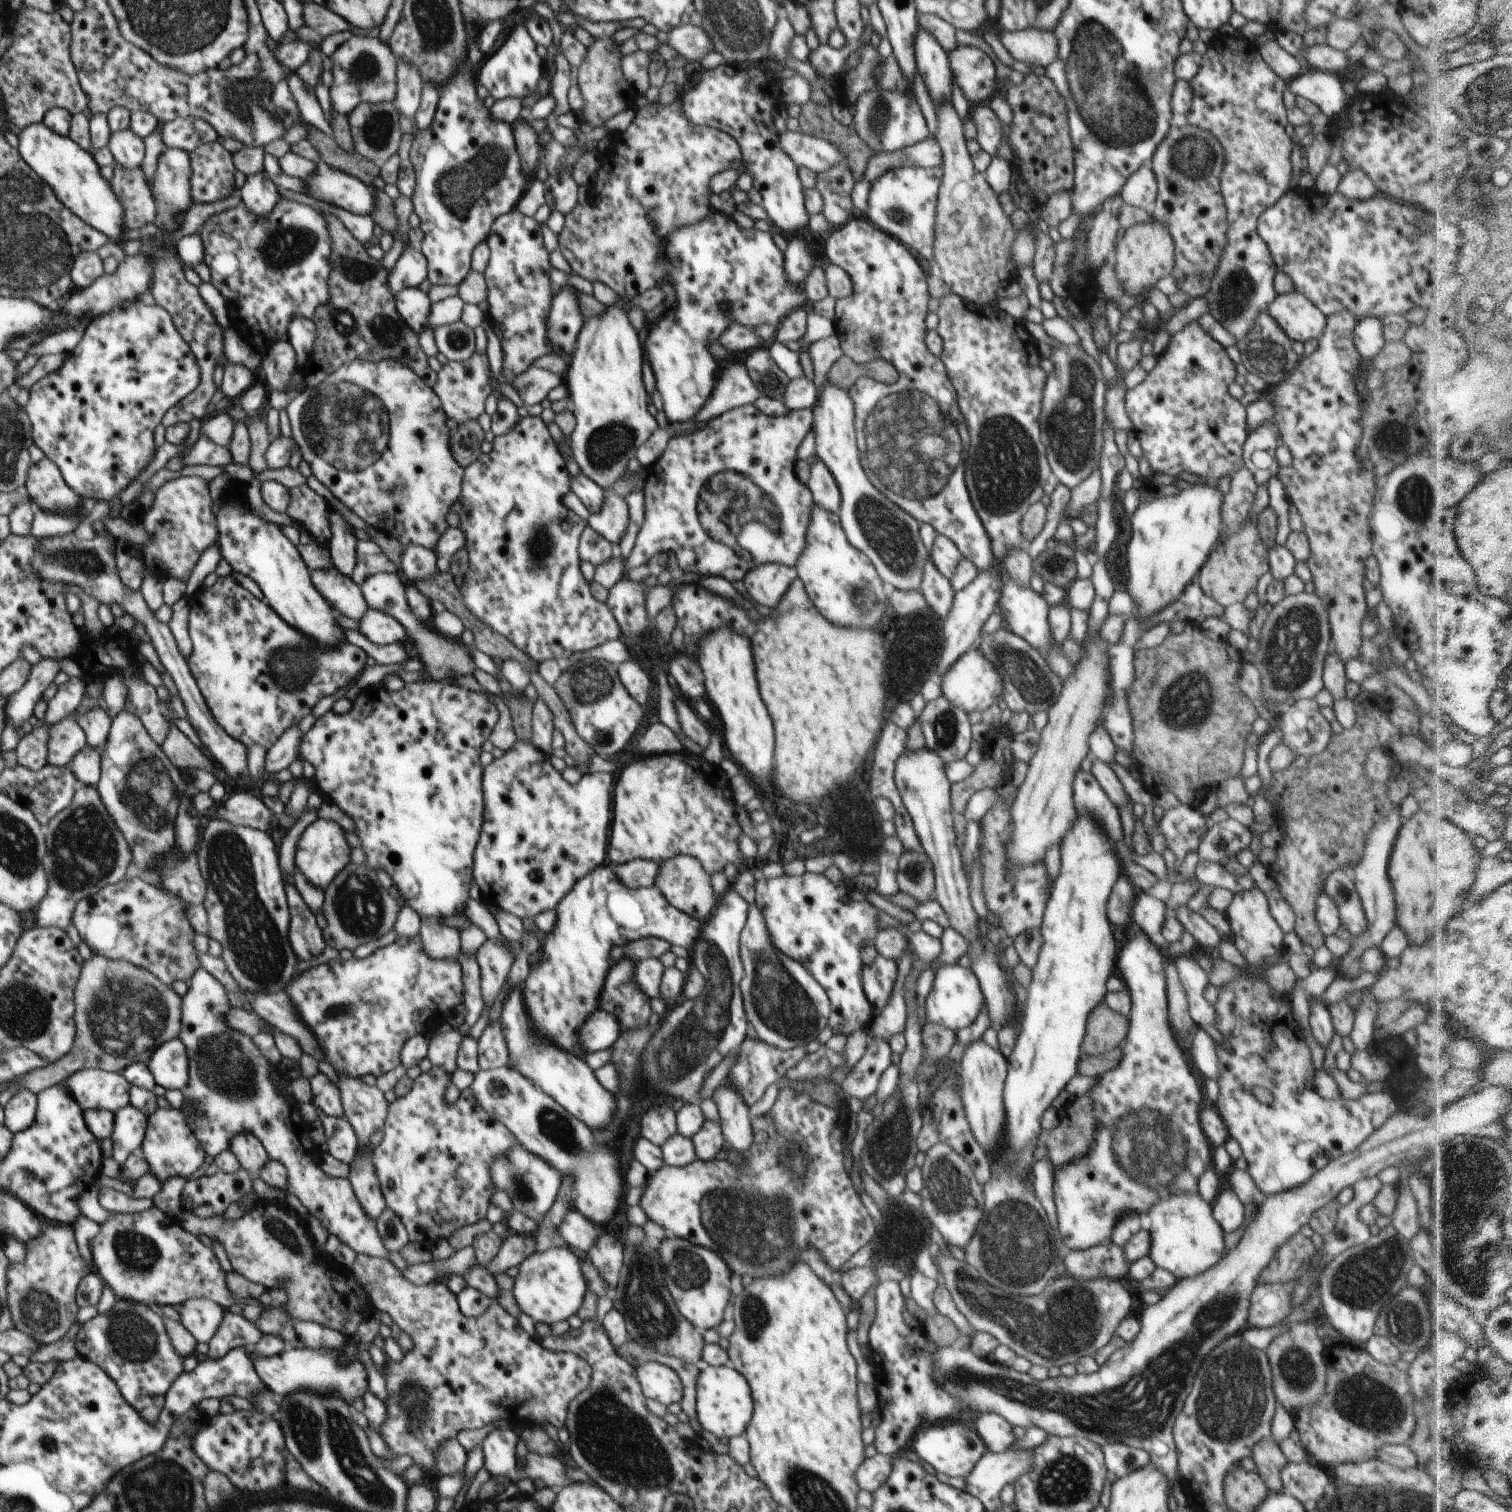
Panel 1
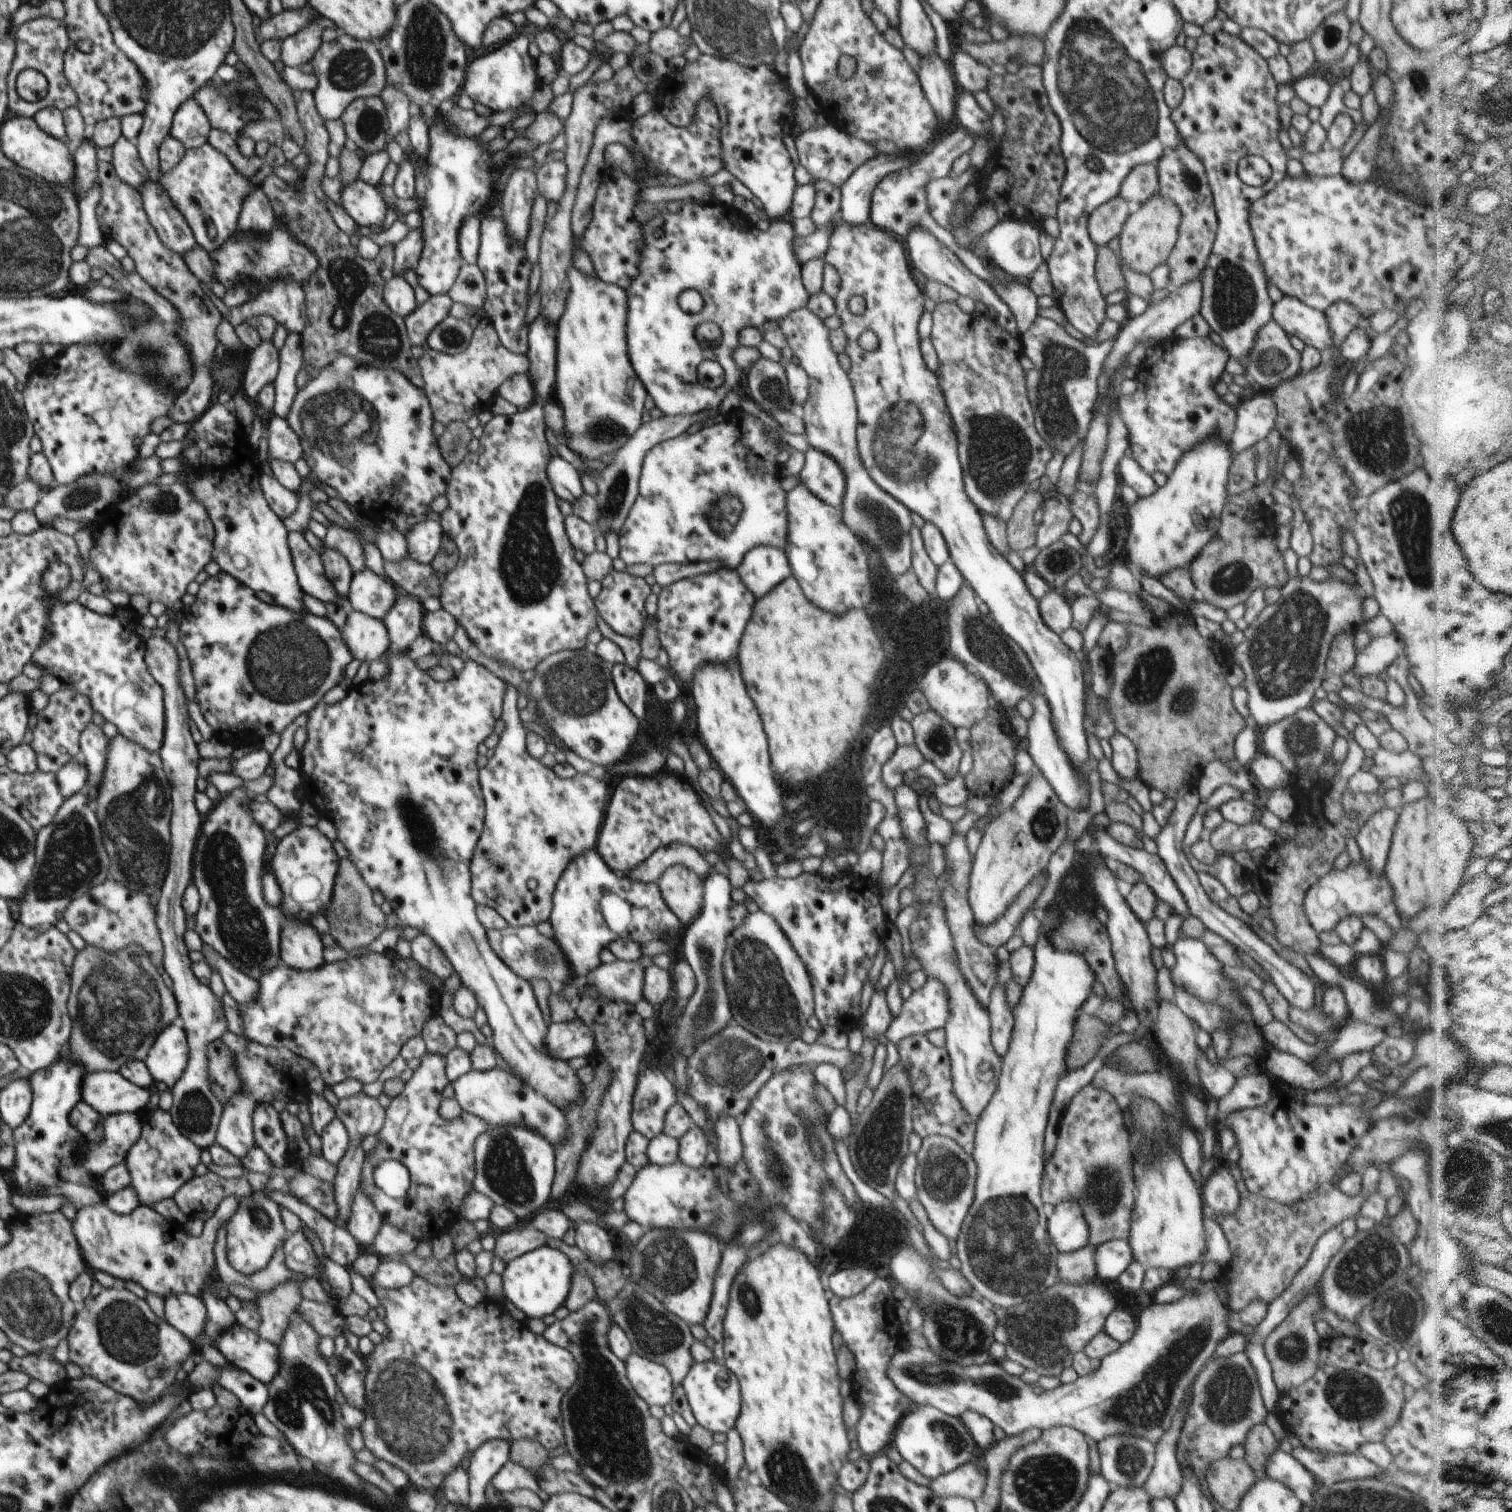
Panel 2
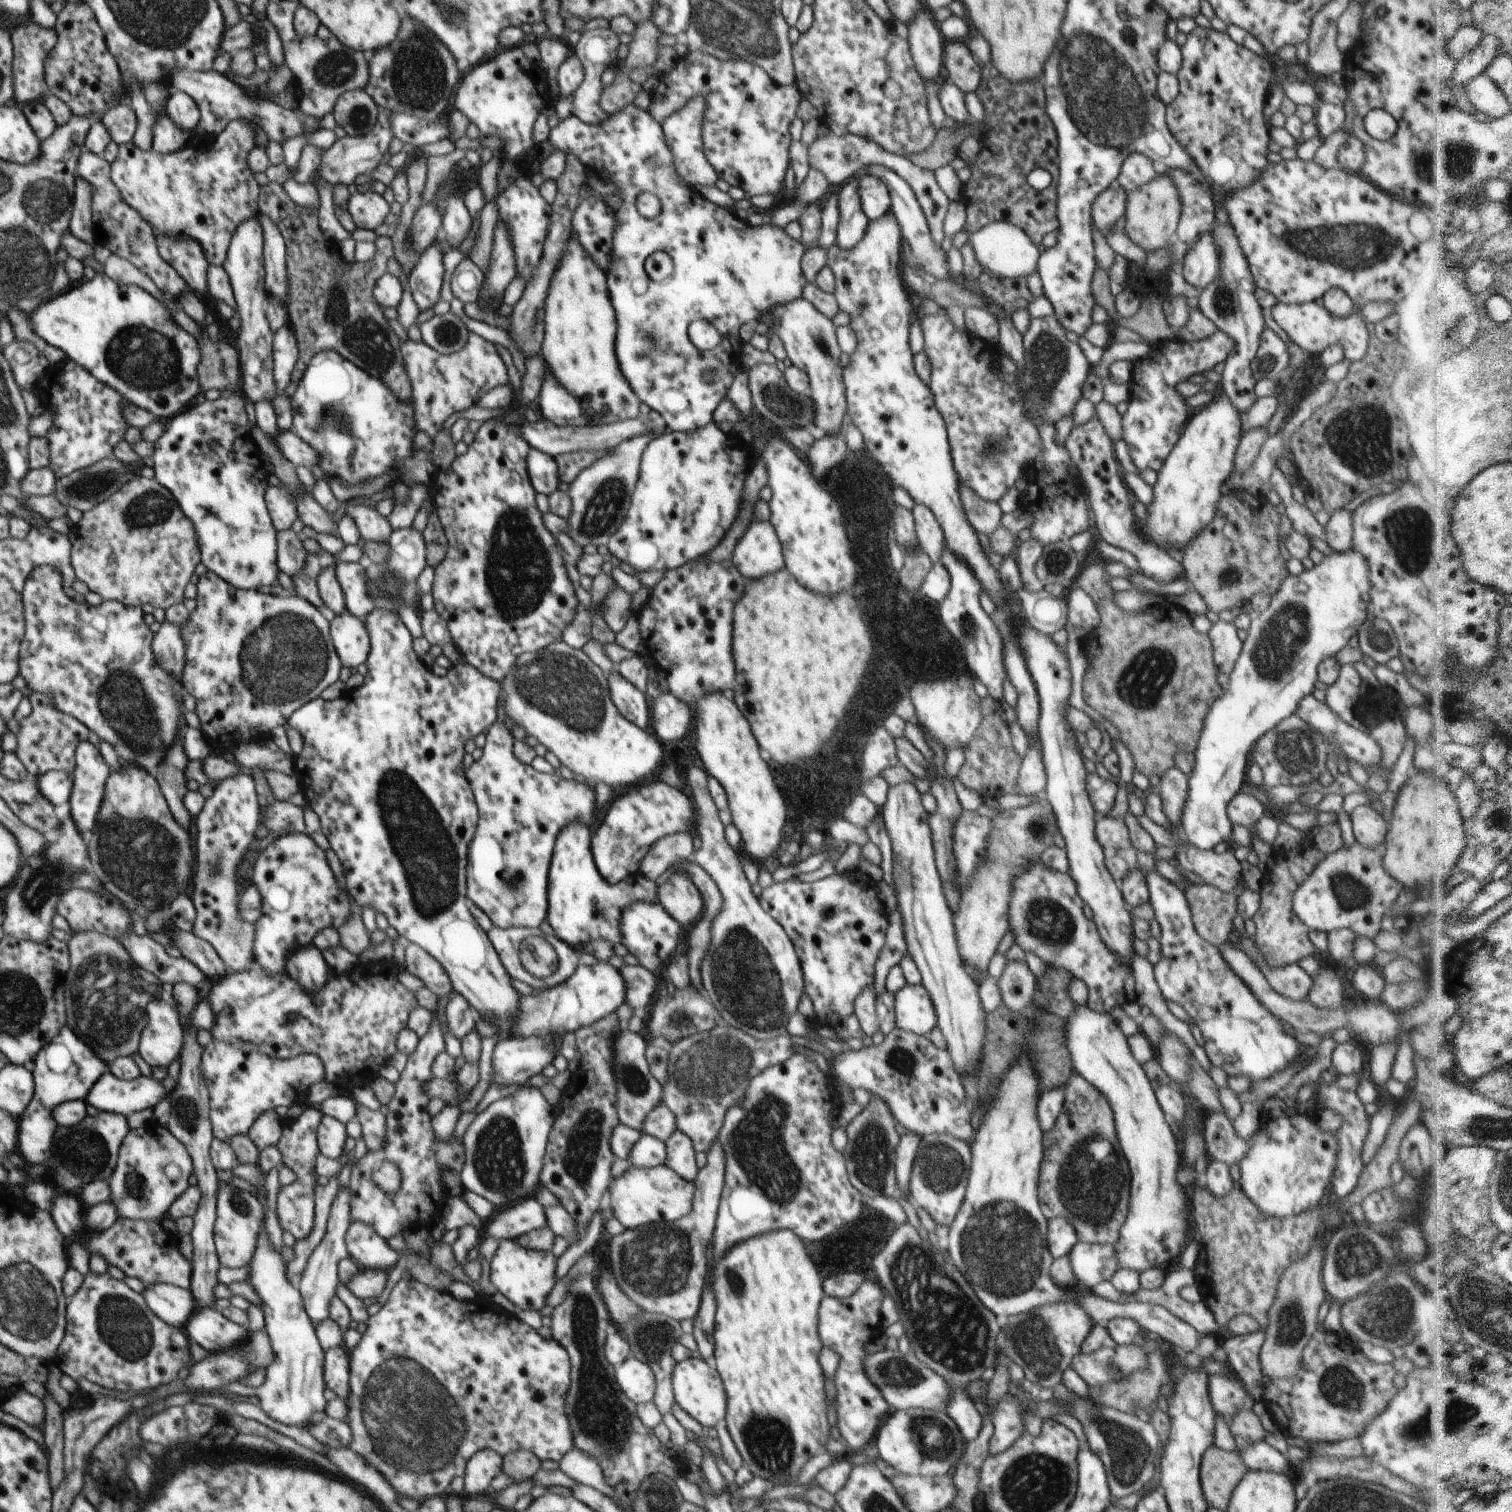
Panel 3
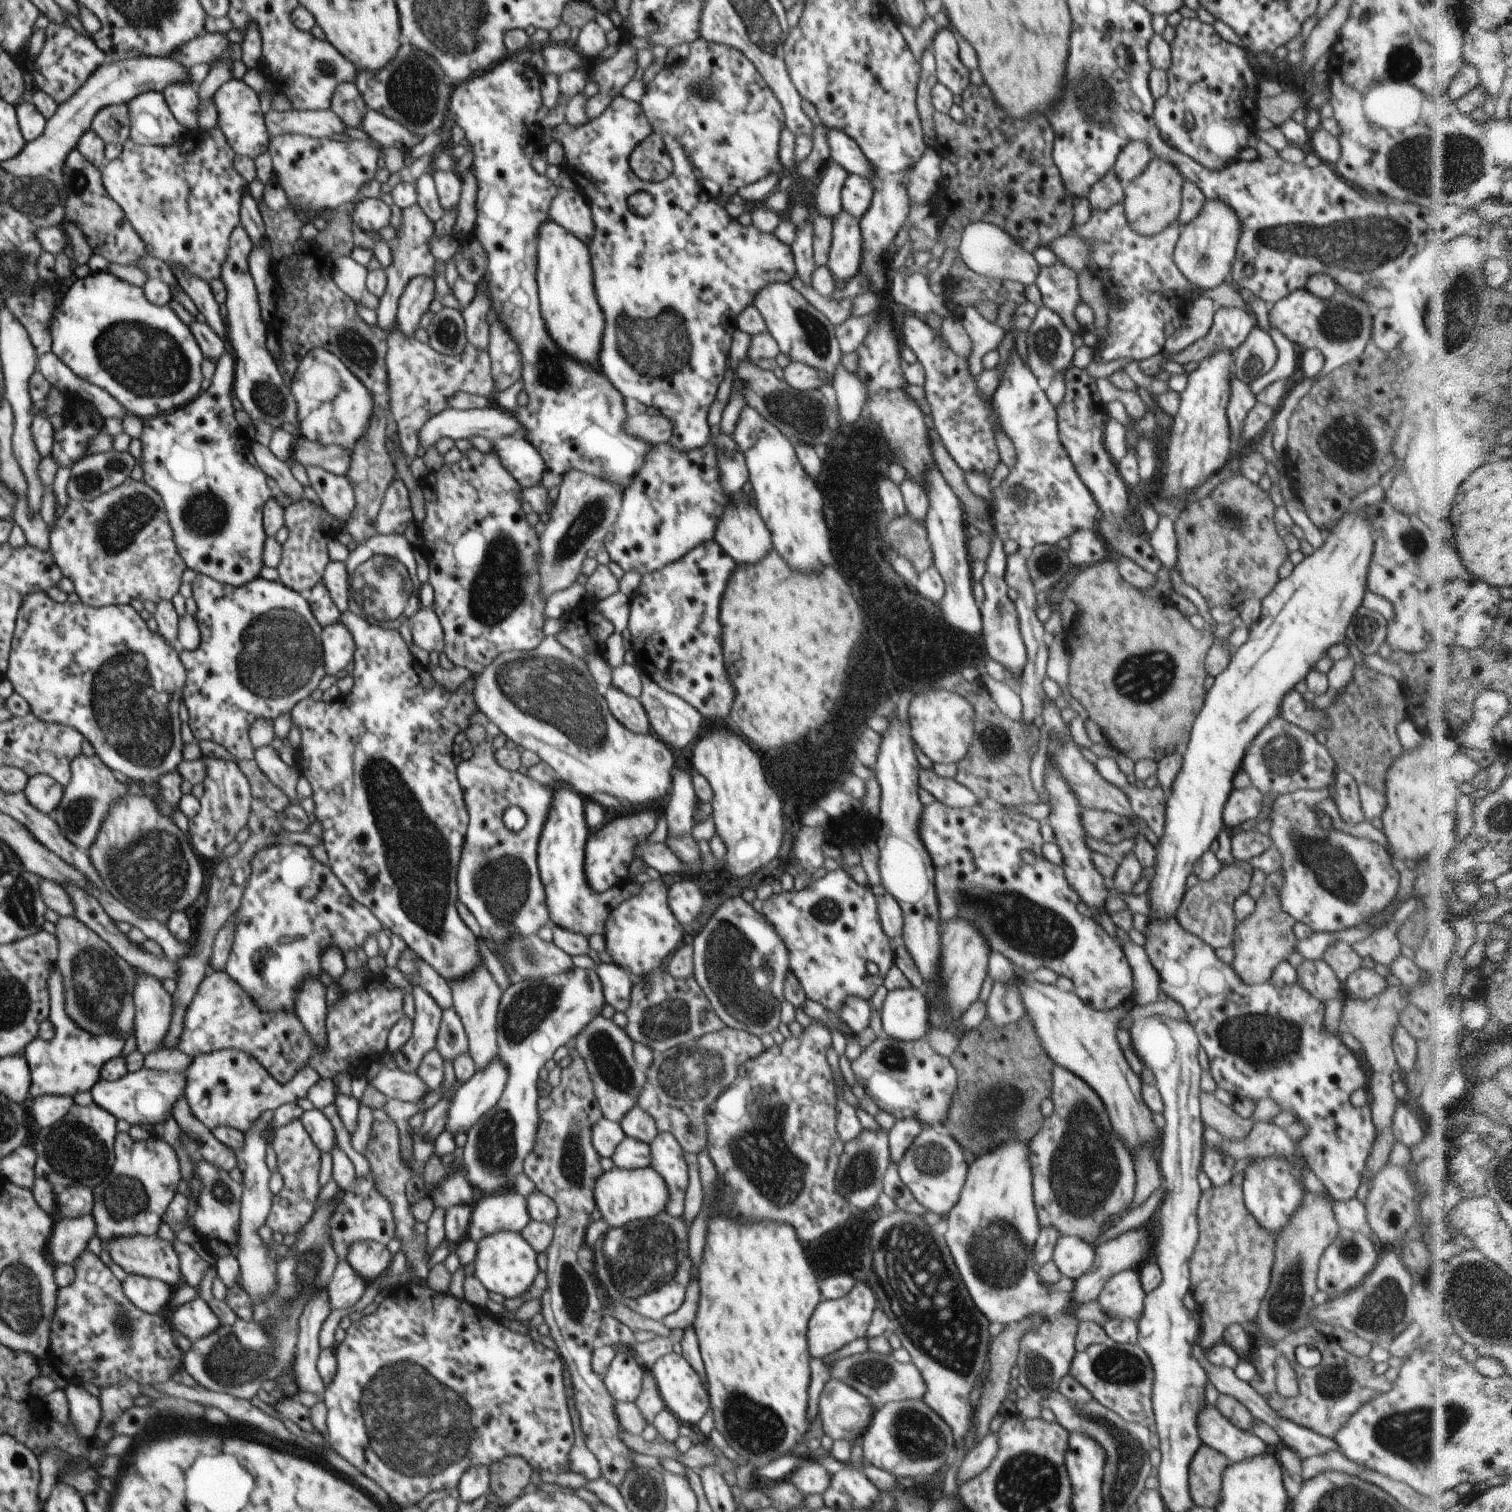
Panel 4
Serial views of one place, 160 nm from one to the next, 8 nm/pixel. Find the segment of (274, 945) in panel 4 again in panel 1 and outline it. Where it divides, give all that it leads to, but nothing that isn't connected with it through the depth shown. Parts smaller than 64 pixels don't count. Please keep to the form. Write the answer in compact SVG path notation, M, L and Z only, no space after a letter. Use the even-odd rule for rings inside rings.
M319 817L304 829L295 852L295 865L297 870L306 875L315 887L324 890L351 862L350 850L352 848L344 837L345 832L335 821Z

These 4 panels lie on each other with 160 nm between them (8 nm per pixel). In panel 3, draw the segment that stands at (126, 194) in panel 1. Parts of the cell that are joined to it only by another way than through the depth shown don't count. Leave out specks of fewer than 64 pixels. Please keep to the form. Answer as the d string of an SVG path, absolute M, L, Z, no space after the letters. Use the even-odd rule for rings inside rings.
M92 151L82 154L78 161L77 176L88 181L94 188L91 206L91 221L93 240L106 246L113 254L129 260L137 266L152 282L164 292L168 298L177 299L188 290L192 291L187 281L179 272L163 259L158 249L156 234L151 224L135 208L132 208L123 198L116 184L111 179L111 164Z

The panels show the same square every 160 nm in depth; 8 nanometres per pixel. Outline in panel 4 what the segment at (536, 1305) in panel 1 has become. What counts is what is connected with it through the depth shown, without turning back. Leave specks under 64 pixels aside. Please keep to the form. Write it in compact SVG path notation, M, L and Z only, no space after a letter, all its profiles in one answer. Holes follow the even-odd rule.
M498 1231L477 1241L474 1275L490 1292L497 1292L505 1298L520 1298L528 1292L540 1272L536 1256L537 1252L520 1233Z

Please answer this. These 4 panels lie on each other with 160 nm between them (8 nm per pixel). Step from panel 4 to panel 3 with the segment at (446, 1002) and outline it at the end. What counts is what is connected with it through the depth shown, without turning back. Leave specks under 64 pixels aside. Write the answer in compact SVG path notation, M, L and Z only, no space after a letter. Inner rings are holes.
M406 943L404 969L416 975L440 1000L453 990L452 981L444 967L418 944Z

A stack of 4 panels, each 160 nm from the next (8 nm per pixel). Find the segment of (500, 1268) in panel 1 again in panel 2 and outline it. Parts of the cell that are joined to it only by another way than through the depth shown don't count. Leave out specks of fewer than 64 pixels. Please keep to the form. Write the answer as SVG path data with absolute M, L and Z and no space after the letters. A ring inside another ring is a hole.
M533 1226L504 1231L496 1237L495 1256L500 1257L506 1264L547 1244L547 1236Z

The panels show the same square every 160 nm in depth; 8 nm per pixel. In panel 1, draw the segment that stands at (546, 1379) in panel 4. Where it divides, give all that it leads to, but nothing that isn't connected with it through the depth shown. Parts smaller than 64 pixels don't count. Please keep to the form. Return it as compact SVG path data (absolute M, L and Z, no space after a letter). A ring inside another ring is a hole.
M357 1253L355 1261L349 1272L352 1274L352 1278L356 1279L361 1284L361 1287L368 1293L369 1300L372 1302L373 1308L380 1312L386 1312L386 1314L389 1314L401 1330L407 1332L409 1336L412 1337L413 1349L411 1351L407 1351L406 1354L404 1354L404 1359L400 1362L388 1359L385 1372L382 1373L382 1375L385 1376L386 1388L389 1397L383 1402L387 1408L388 1418L382 1425L380 1436L389 1446L389 1451L392 1451L394 1456L399 1457L403 1454L409 1454L412 1456L415 1464L420 1465L425 1472L429 1473L432 1470L435 1470L436 1458L432 1456L435 1456L435 1452L437 1451L440 1443L446 1443L448 1439L456 1438L456 1434L458 1434L460 1430L474 1430L476 1428L482 1428L483 1426L486 1426L486 1424L490 1424L490 1422L500 1420L500 1418L506 1418L506 1406L510 1404L510 1402L508 1402L508 1386L506 1386L506 1384L516 1384L516 1386L520 1384L520 1388L522 1388L522 1390L528 1390L528 1394L530 1394L530 1398L528 1398L526 1402L520 1402L520 1404L518 1404L518 1400L520 1400L520 1398L516 1398L516 1396L514 1396L514 1400L516 1400L516 1416L518 1416L518 1414L520 1414L520 1416L522 1416L522 1414L526 1414L526 1416L530 1414L530 1420L534 1422L534 1425L540 1425L542 1427L540 1424L542 1420L547 1420L558 1429L561 1426L564 1426L566 1422L567 1410L570 1401L589 1388L592 1367L583 1358L580 1358L574 1353L563 1352L560 1350L549 1351L544 1348L544 1346L540 1343L540 1340L536 1340L528 1335L528 1333L520 1327L518 1319L512 1317L512 1315L499 1305L496 1300L494 1300L488 1307L488 1310L483 1312L480 1316L467 1317L460 1310L459 1304L457 1303L457 1295L448 1289L447 1283L444 1280L432 1281L427 1285L418 1286L417 1284L410 1282L408 1279L404 1279L405 1276L403 1275L403 1272L394 1266L388 1259L376 1258L368 1256L364 1253Z

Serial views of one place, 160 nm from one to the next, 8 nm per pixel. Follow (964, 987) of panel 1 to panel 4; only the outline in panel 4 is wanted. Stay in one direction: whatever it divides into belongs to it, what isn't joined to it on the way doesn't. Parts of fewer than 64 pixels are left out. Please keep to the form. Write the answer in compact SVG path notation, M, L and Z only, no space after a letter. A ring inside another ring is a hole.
M912 986L887 991L881 1008L883 1035L901 1041L915 1041L930 1029L926 994Z

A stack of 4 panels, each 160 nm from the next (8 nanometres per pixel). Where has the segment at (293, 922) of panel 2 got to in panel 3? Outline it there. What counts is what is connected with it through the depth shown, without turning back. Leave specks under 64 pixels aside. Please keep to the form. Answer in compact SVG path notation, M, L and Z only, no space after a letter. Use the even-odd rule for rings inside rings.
M312 942L287 958L285 970L304 990L314 994L325 985L330 967L324 961L322 951Z

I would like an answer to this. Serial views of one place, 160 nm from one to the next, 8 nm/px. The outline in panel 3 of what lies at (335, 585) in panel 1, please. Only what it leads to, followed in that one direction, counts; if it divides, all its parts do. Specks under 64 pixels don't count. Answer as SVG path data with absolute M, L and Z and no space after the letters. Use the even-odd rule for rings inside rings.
M292 527L277 532L277 565L288 576L297 575L306 564L308 552Z

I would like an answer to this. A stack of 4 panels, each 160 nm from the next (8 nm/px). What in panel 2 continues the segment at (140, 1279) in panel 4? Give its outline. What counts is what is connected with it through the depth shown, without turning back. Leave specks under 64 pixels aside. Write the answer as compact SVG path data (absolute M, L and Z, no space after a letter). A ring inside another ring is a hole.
M186 1293L165 1298L165 1320L190 1340L203 1334L206 1319L202 1297Z

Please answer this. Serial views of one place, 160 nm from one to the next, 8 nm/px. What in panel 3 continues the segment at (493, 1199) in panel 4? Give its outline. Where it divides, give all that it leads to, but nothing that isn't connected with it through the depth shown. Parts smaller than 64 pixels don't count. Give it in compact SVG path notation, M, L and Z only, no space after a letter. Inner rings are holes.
M533 1196L510 1207L499 1208L488 1222L488 1236L497 1241L514 1240L531 1230L548 1227L545 1208Z

